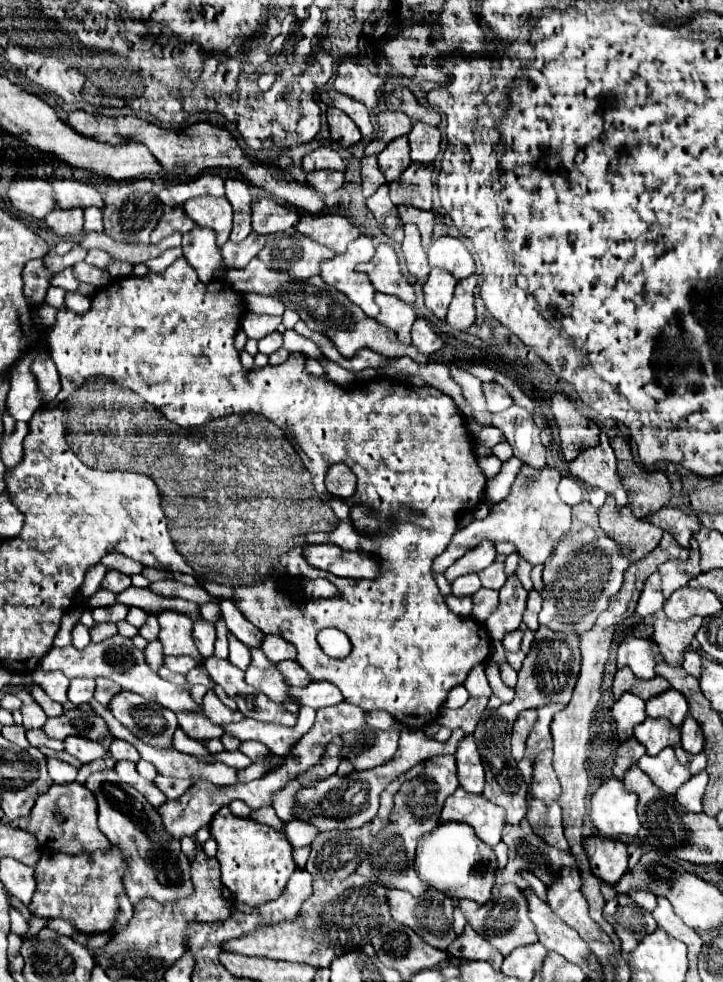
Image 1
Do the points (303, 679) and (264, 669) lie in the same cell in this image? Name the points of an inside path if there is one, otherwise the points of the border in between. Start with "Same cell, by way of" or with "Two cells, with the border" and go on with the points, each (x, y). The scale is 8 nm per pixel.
Two cells, with the border (276, 663), (277, 668), (283, 673), (283, 676), (286, 678), (286, 681), (288, 682), (288, 685), (290, 685)

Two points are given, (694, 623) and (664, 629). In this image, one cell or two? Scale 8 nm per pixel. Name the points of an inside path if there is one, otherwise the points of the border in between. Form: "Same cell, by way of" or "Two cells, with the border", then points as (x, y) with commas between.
Same cell, by way of (679, 635)

